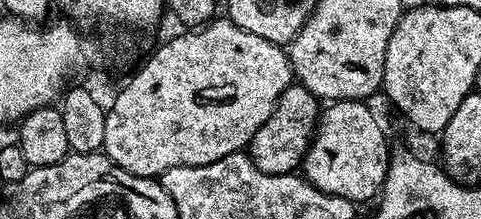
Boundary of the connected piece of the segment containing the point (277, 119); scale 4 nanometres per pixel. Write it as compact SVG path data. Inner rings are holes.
M292 82L282 93L271 117L259 125L255 137L251 137L247 154L259 170L268 175L288 175L296 172L305 162L305 155L317 130L317 121L323 110L317 96L312 95L299 82Z

